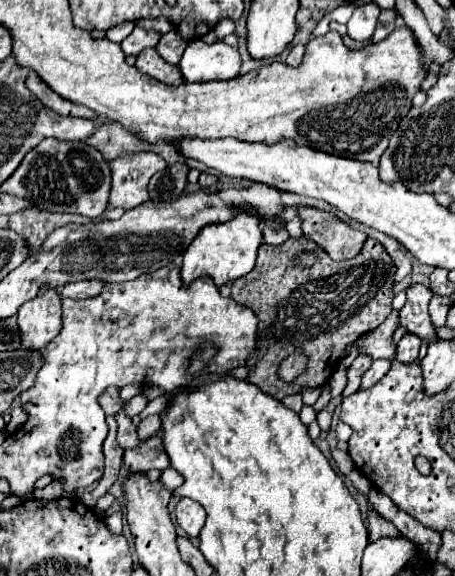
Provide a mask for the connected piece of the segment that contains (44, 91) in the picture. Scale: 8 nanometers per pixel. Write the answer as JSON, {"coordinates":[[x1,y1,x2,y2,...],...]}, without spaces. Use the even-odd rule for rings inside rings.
{"coordinates":[[30,72,26,86,46,108,54,110,60,116,76,116,76,118,88,118,88,120,98,118,98,114,94,114,94,110,88,110,86,106,78,106,74,102,66,102,62,96,54,94,54,90,50,90,50,86,46,86,46,82,42,82,38,78,38,74,34,74,34,72]]}

